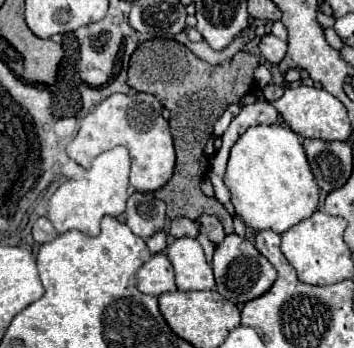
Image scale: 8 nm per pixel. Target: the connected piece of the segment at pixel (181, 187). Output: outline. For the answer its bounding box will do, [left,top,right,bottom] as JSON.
[127,39,259,233]

